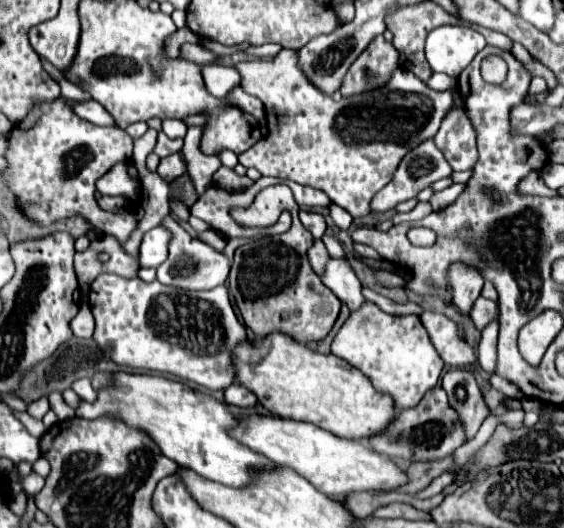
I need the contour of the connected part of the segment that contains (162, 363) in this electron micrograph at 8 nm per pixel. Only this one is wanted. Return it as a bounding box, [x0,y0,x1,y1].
[89,273,247,391]

